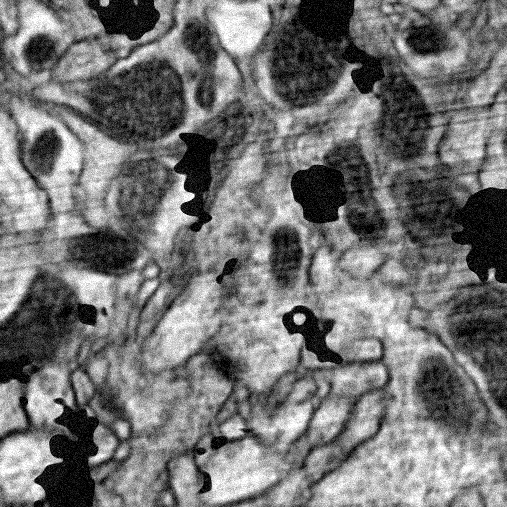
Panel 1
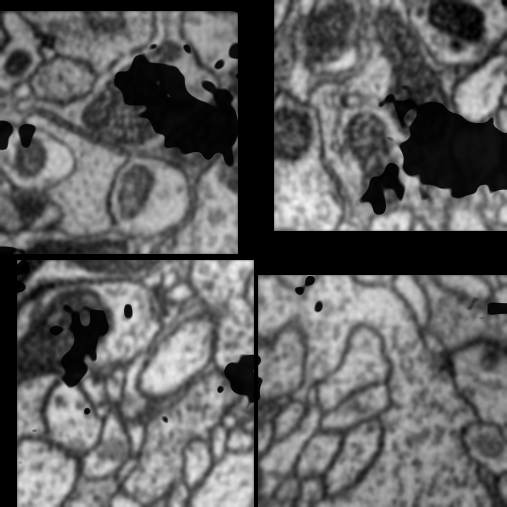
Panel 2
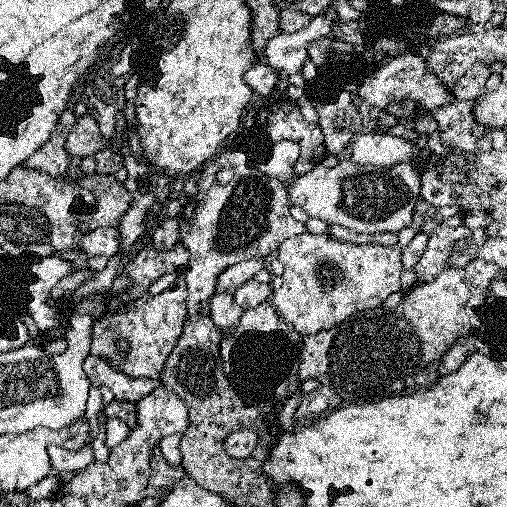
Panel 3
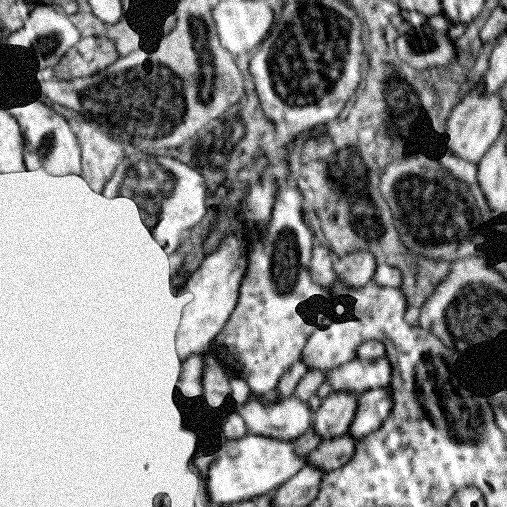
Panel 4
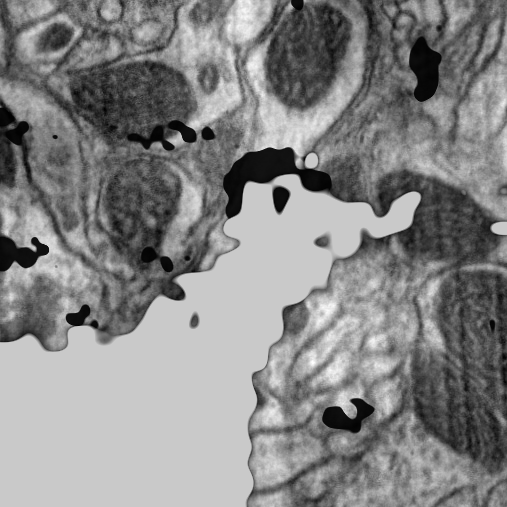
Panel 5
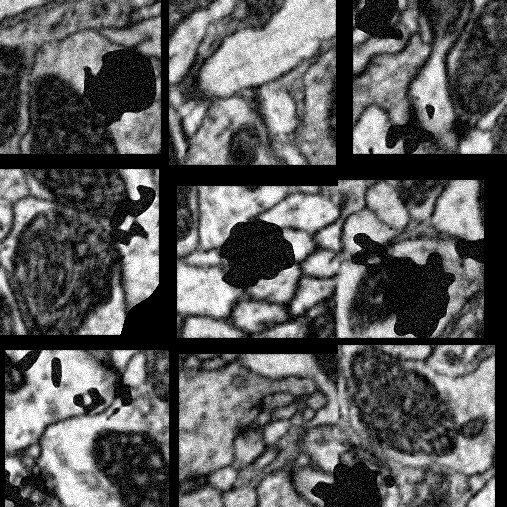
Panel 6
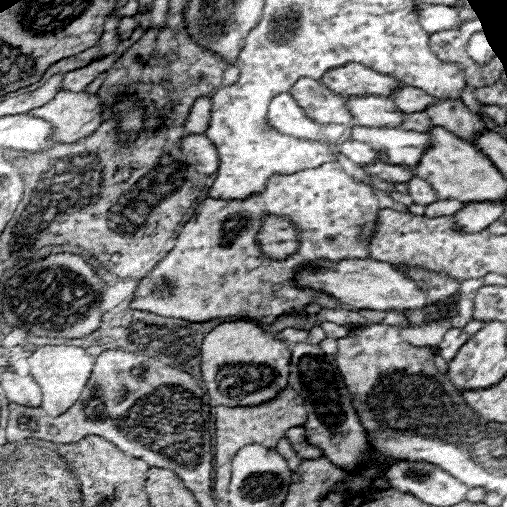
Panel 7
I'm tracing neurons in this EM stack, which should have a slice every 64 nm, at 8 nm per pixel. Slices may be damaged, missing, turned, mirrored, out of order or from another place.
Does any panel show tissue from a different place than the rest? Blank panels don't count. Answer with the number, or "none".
3

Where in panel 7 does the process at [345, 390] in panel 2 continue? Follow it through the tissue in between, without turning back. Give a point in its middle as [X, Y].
[286, 116]

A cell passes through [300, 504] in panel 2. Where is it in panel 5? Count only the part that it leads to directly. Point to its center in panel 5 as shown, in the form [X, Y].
[345, 444]

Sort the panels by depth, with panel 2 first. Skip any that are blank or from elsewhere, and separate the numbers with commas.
2, 7, 1, 4, 5, 6

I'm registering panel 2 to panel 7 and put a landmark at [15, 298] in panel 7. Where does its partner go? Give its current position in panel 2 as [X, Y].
[347, 0]

